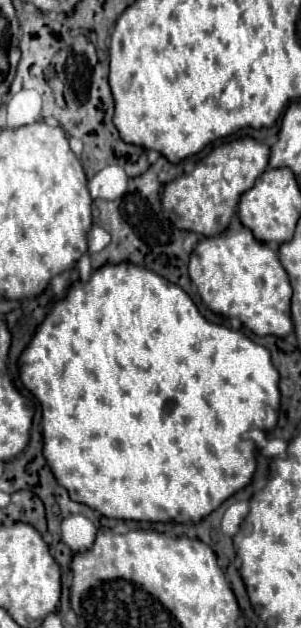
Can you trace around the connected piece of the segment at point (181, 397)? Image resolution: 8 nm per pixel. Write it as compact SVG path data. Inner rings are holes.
M131 262L103 264L101 268L91 272L91 278L87 282L79 280L71 284L67 296L53 304L45 320L37 326L31 342L21 352L19 378L41 404L43 456L51 472L55 474L55 480L69 492L73 500L99 510L107 518L141 522L199 522L201 518L211 514L223 500L249 484L255 472L255 444L251 440L243 440L243 434L255 428L275 428L281 402L279 372L275 370L267 348L255 344L243 332L235 332L227 326L205 320L181 286Z

